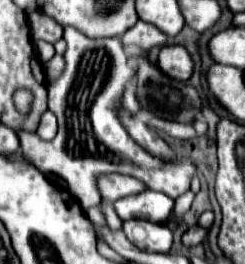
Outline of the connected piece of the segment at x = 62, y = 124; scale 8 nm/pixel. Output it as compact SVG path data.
M66 27L64 41L64 71L48 83L48 105L58 117L58 135L52 141L42 141L34 133L20 133L24 157L40 171L62 177L82 209L98 205L98 201L92 201L92 185L96 185L96 177L104 173L136 177L152 191L162 191L172 199L188 191L190 179L196 173L194 163L188 159L178 159L172 165L150 157L120 123L122 95L136 73L128 65L128 55L120 43L120 37L88 39L80 31Z

